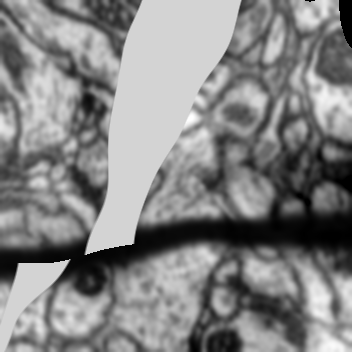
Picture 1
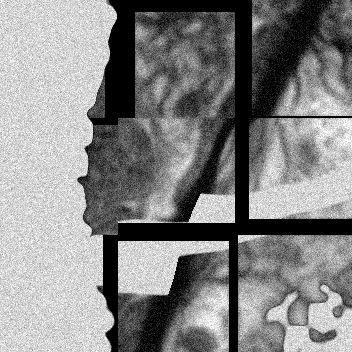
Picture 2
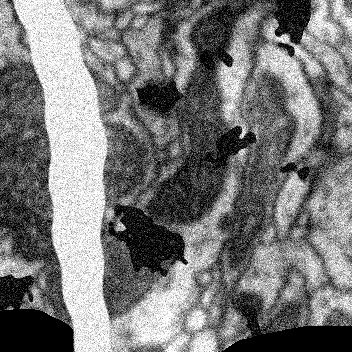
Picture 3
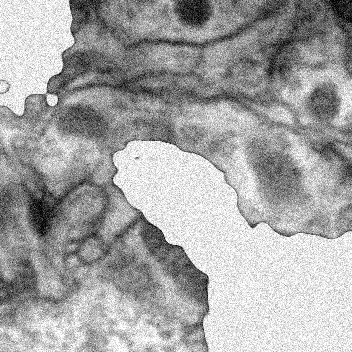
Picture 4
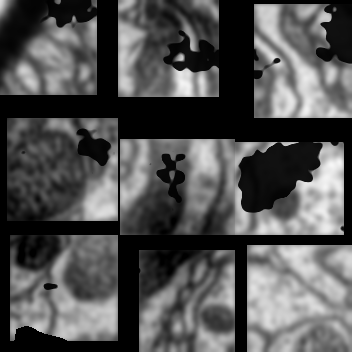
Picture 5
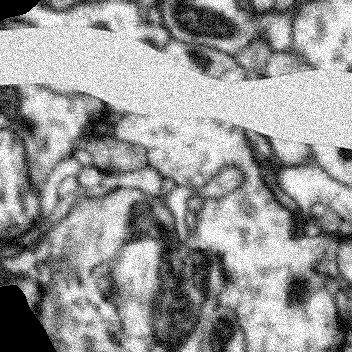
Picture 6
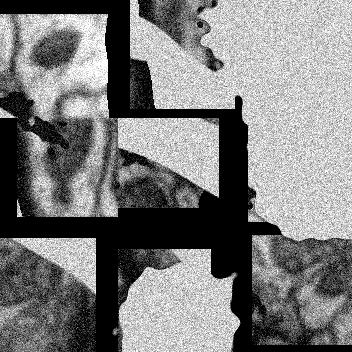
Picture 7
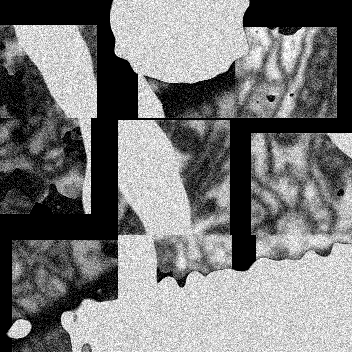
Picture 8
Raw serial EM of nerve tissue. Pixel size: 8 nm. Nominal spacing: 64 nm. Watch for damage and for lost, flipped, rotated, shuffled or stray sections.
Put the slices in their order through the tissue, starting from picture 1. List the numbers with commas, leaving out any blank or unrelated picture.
1, 6, 4, 7, 5, 2, 3, 8

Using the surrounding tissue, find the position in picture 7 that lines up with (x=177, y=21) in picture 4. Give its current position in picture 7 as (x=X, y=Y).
(x=40, y=37)

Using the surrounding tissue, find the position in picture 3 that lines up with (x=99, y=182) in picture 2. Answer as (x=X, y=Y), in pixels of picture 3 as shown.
(x=22, y=174)

